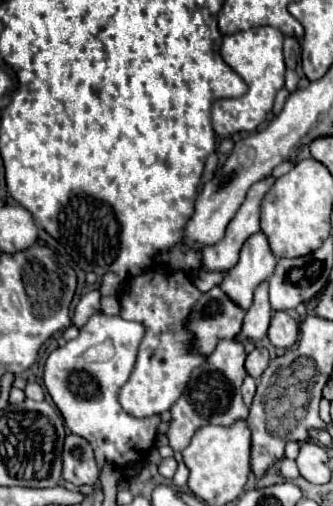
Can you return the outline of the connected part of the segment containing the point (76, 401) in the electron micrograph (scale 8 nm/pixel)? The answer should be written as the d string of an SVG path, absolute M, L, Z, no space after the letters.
M94 313L80 329L80 335L76 339L52 351L46 359L44 385L56 407L60 409L66 427L92 445L98 467L102 467L104 463L112 463L116 467L138 465L148 457L154 445L160 417L130 417L122 411L116 399L120 387L128 381L134 369L142 337L142 323L126 321L120 315Z

